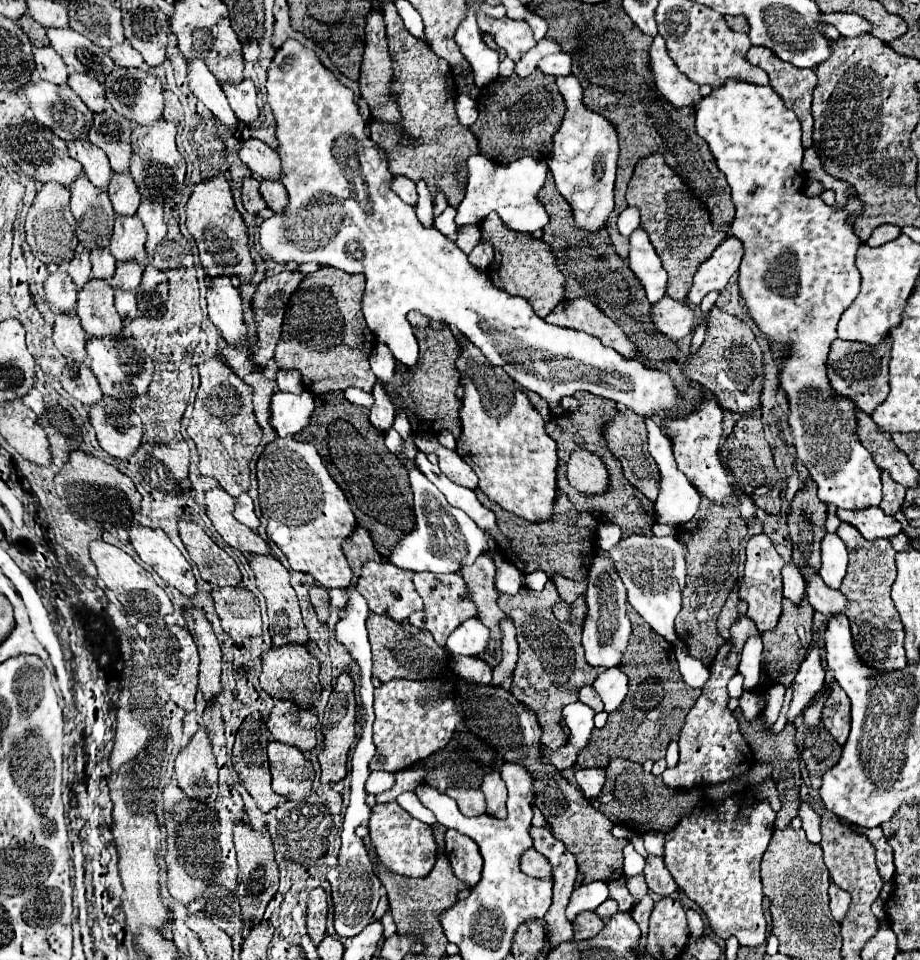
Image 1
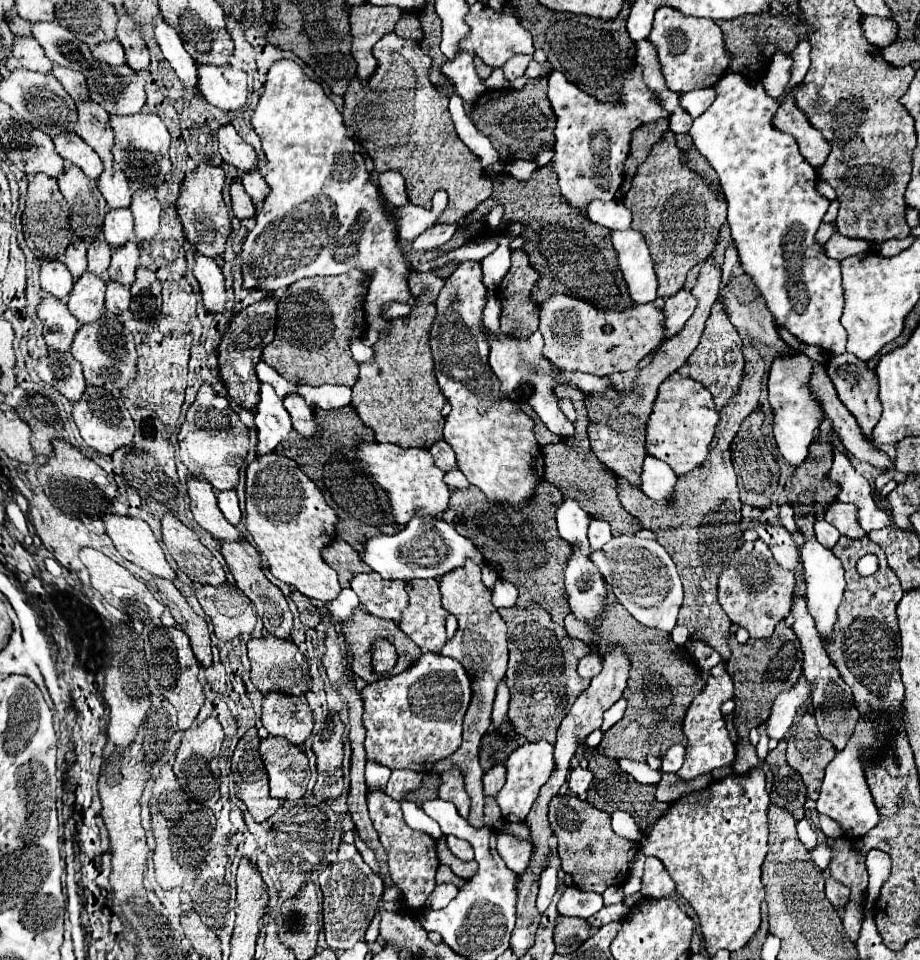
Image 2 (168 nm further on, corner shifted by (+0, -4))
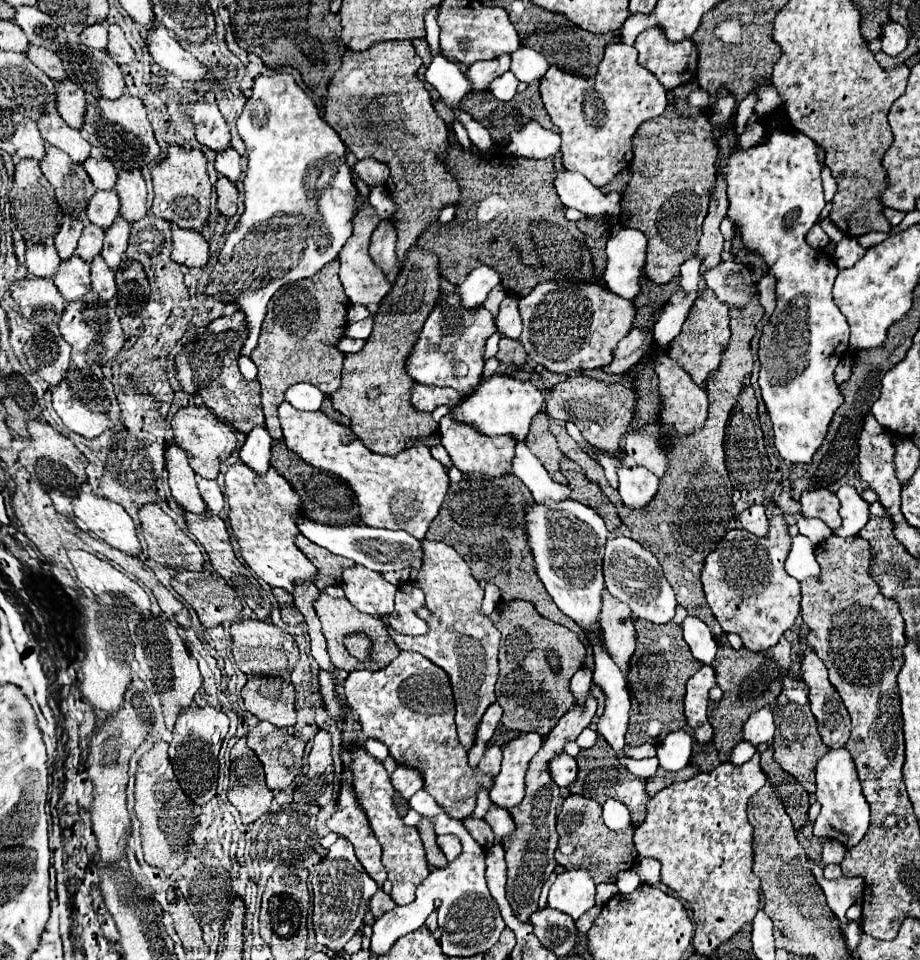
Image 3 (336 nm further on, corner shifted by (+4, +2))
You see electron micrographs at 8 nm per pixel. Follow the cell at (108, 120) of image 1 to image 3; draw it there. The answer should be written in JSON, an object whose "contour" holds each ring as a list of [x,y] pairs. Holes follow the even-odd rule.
{"contour":[[[71,80],[55,82],[55,102],[57,112],[63,116],[63,120],[71,128],[81,128],[83,124],[83,112],[85,112],[85,92],[73,84]]]}

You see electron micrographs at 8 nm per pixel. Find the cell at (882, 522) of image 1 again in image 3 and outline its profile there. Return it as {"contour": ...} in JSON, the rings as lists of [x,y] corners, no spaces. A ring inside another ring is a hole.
{"contour":[[[827,488],[805,490],[801,494],[801,498],[799,498],[799,512],[805,518],[819,518],[819,520],[823,520],[829,528],[839,528],[839,524],[841,524],[839,500]]]}

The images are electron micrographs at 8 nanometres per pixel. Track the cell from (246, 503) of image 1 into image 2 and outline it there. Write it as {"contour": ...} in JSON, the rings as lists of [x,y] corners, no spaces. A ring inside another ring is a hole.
{"contour":[[[225,490],[225,492],[217,492],[217,500],[219,500],[219,510],[223,512],[223,516],[237,526],[241,522],[241,508],[239,508],[239,498],[235,490]]]}

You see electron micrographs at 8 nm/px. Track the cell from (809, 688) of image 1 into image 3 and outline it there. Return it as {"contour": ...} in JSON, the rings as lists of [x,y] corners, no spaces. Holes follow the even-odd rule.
{"contour":[[[761,708],[749,716],[749,720],[743,724],[743,740],[751,742],[753,746],[759,746],[761,742],[771,742],[775,734],[773,724],[773,712],[771,708]]]}

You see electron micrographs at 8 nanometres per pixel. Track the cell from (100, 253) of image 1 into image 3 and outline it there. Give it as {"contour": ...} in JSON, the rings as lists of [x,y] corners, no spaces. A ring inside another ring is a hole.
{"contour":[[[89,224],[83,228],[75,254],[79,258],[83,258],[85,262],[89,262],[89,260],[93,260],[93,256],[97,256],[101,252],[101,244],[103,244],[103,230]]]}

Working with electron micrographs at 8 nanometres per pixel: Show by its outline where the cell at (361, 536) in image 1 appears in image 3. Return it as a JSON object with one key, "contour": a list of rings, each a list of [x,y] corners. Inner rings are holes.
{"contour":[[[297,536],[295,538],[295,544],[297,548],[315,564],[317,568],[317,576],[313,580],[313,584],[319,588],[319,590],[325,590],[327,586],[331,584],[339,584],[341,582],[341,572],[345,568],[351,568],[355,562],[351,560],[345,560],[341,556],[333,556],[329,550],[321,550],[321,546],[317,544],[311,544],[309,540],[305,540],[303,536]]]}

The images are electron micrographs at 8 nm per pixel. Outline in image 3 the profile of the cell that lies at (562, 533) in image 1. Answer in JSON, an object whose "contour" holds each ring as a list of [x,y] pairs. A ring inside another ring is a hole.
{"contour":[[[465,474],[457,484],[449,486],[449,492],[439,508],[439,514],[427,530],[427,540],[439,540],[453,546],[459,552],[459,556],[469,564],[475,580],[485,580],[501,590],[501,602],[507,604],[513,600],[527,600],[535,606],[535,610],[541,616],[575,632],[586,647],[587,656],[583,666],[593,671],[593,651],[589,648],[585,632],[571,618],[567,618],[553,604],[553,600],[549,600],[549,594],[545,592],[541,580],[537,580],[537,574],[533,572],[533,556],[529,552],[523,532],[525,512],[521,508],[525,500],[533,500],[533,496],[529,488],[513,474]]]}

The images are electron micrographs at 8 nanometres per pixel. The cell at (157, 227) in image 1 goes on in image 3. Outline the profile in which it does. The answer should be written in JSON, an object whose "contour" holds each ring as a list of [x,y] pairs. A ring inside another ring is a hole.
{"contour":[[[121,170],[113,188],[119,196],[121,202],[121,210],[119,214],[127,220],[127,222],[135,222],[141,220],[147,214],[147,192],[145,192],[145,182],[141,172],[125,172]]]}

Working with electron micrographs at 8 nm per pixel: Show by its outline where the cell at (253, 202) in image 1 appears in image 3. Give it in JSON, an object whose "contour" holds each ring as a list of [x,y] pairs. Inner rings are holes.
{"contour":[[[219,178],[215,184],[215,192],[217,192],[217,210],[223,216],[233,216],[237,212],[237,198],[239,192],[235,188],[235,184],[231,180]]]}

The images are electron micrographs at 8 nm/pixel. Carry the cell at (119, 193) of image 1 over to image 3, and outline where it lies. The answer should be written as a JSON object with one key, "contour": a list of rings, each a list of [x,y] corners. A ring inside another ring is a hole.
{"contour":[[[89,156],[83,162],[83,168],[89,174],[89,178],[97,190],[111,190],[113,188],[115,180],[117,180],[117,170],[113,168],[113,164],[107,158],[97,160],[97,158]]]}

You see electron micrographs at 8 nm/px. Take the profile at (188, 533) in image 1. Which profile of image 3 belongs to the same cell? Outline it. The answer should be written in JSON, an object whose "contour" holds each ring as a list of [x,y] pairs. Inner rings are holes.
{"contour":[[[145,504],[141,510],[139,510],[139,520],[141,520],[141,534],[147,542],[147,556],[155,562],[159,562],[161,566],[167,566],[167,568],[173,568],[177,572],[181,570],[203,570],[203,554],[199,550],[199,546],[183,532],[175,526],[175,522],[157,506],[157,504]]]}

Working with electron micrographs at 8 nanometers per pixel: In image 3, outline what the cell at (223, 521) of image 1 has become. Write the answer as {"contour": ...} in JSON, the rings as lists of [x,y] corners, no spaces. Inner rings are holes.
{"contour":[[[175,444],[165,446],[165,468],[169,472],[169,488],[175,502],[189,512],[205,512],[205,504],[197,492],[195,474],[187,464],[187,454]]]}

